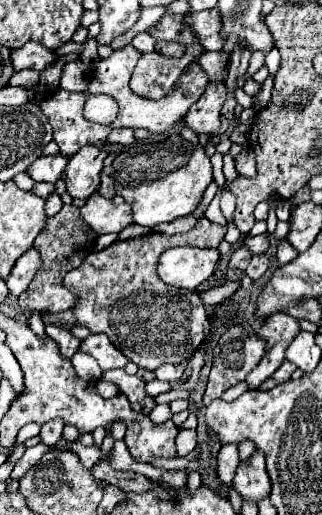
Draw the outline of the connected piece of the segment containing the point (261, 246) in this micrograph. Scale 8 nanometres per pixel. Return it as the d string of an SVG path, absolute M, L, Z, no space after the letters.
M267 233L257 235L257 237L251 237L251 239L245 239L243 243L251 253L265 253L269 249L269 235Z

